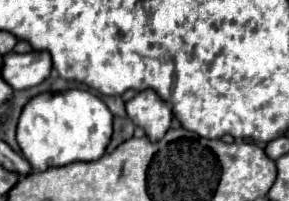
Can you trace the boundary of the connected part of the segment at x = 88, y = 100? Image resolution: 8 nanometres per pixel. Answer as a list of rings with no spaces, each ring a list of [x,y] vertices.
[[[70,89],[62,93],[40,93],[32,97],[18,119],[16,139],[22,155],[36,171],[64,167],[76,161],[98,161],[112,137],[112,113],[104,101],[88,91]]]

